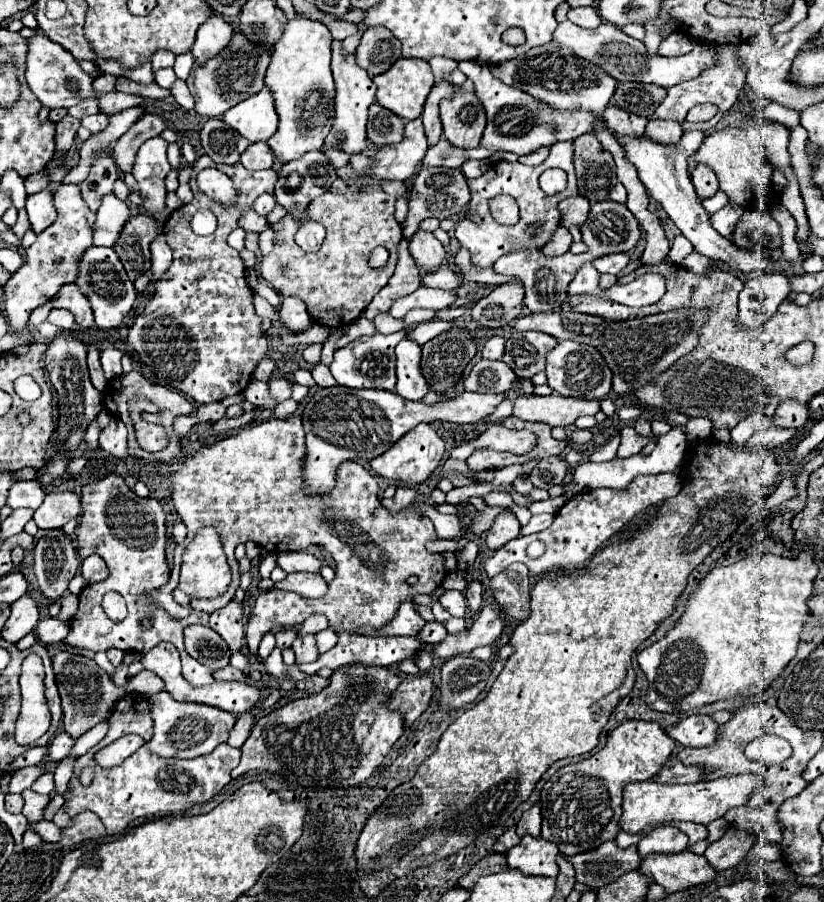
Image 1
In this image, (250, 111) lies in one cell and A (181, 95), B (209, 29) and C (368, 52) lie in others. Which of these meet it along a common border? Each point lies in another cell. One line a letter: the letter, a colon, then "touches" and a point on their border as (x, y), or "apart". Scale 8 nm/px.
A: apart
B: apart
C: apart

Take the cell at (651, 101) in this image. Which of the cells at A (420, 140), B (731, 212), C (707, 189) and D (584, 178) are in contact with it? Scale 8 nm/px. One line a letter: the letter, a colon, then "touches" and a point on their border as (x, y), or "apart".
A: apart
B: apart
C: apart
D: apart

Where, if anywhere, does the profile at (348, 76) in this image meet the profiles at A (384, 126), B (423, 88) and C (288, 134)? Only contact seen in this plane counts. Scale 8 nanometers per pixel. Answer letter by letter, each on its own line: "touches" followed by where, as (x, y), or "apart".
A: touches (366, 122)
B: touches (375, 88)
C: touches (334, 92)

